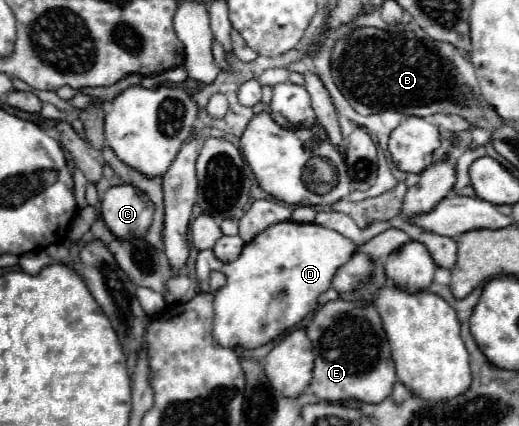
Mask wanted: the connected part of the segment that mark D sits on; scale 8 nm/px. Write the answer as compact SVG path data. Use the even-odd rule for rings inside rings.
M276 223L256 235L250 243L244 245L244 251L240 257L232 263L222 263L214 257L212 251L200 251L196 257L196 279L200 283L202 293L210 291L208 287L208 275L210 271L218 269L226 273L228 283L214 295L214 339L222 347L242 347L242 349L256 349L262 347L276 337L280 337L286 329L298 325L308 313L314 313L318 309L318 297L332 287L332 279L336 271L352 259L356 253L356 245L340 235L338 231L320 227L316 223Z

